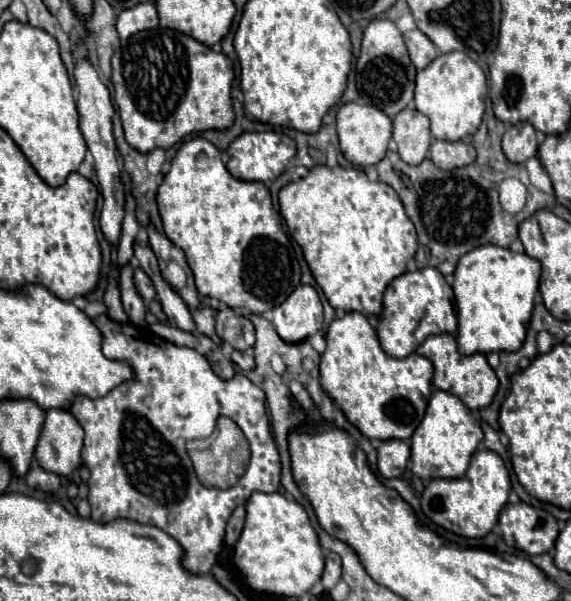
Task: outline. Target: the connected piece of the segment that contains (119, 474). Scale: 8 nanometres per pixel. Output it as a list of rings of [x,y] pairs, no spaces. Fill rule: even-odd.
[[[106,315],[96,317],[94,323],[104,335],[104,345],[102,345],[104,355],[108,359],[128,361],[134,367],[136,377],[132,381],[122,383],[120,387],[110,391],[106,397],[100,397],[100,399],[76,397],[70,407],[70,413],[76,417],[76,421],[82,425],[86,433],[82,461],[90,469],[88,501],[92,507],[92,519],[98,523],[108,523],[112,519],[132,519],[144,525],[154,525],[166,531],[170,537],[174,537],[184,547],[186,551],[184,567],[188,571],[210,573],[222,549],[226,521],[232,515],[232,511],[238,505],[246,503],[254,491],[274,493],[280,487],[282,467],[280,467],[280,455],[278,455],[274,437],[270,433],[270,421],[266,417],[264,391],[256,387],[242,373],[234,375],[228,381],[216,377],[206,357],[202,357],[194,349],[168,343],[156,337],[150,329],[146,331],[144,327],[134,327],[132,323],[120,325],[120,323],[114,323]],[[220,415],[230,417],[250,441],[250,463],[244,475],[234,487],[228,487],[224,491],[216,487],[200,485],[200,481],[196,479],[194,467],[190,463],[190,457],[186,453],[186,441],[208,437],[214,431],[216,419]]]

